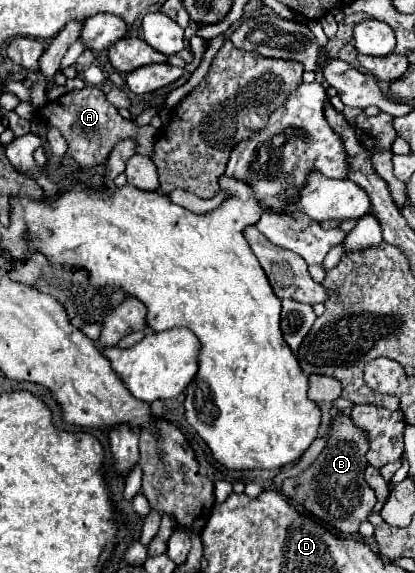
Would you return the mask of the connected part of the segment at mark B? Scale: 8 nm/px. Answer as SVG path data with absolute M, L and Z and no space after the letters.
M333 408L333 420L331 420L331 432L327 438L327 446L323 452L315 458L315 462L303 470L295 478L285 478L281 492L291 498L291 502L301 504L305 510L315 514L317 518L329 522L333 528L337 528L341 534L351 536L357 534L357 528L363 520L367 520L369 512L373 510L377 498L375 492L365 484L363 472L367 468L367 434L355 422L351 416L339 408Z

